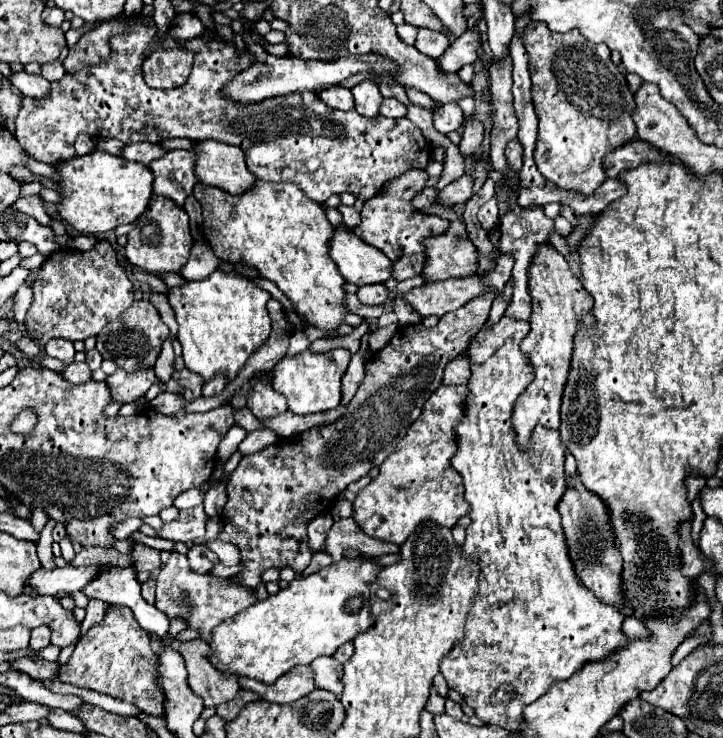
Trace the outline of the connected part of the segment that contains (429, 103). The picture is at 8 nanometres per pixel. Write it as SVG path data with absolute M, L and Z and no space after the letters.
M406 88L406 94L408 94L408 98L410 98L414 104L418 104L418 106L422 106L422 108L432 110L434 100L430 100L424 92L420 92L420 90L416 90L416 88Z

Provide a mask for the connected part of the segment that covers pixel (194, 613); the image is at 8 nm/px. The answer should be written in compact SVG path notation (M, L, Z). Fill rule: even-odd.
M170 552L166 564L162 564L156 576L156 608L164 612L168 618L184 618L190 628L200 630L202 640L210 640L210 632L220 622L232 618L240 610L252 606L256 602L254 592L246 592L238 584L230 584L226 578L216 578L212 574L200 576L188 568L188 558L178 552Z

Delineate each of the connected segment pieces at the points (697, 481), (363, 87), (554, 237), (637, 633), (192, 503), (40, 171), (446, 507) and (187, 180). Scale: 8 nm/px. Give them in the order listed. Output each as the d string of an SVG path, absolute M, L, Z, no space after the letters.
M690 474L690 476L684 480L684 486L686 486L686 490L688 490L688 500L690 500L690 504L692 504L694 498L696 498L696 494L700 492L700 488L706 486L706 478L696 476L696 474Z
M364 80L358 86L352 88L354 100L356 100L356 112L362 116L378 116L380 104L382 104L382 94L378 90L378 86L372 80Z
M555 230L550 234L548 243L554 246L554 248L564 256L569 255L571 252L571 249L566 245L565 238L559 235Z
M626 618L624 622L622 622L622 634L628 638L630 636L630 640L636 640L636 638L646 638L646 628L644 628L644 624L640 624L640 620L638 618Z
M193 488L177 496L173 505L179 510L193 508L203 503L204 496L205 492L202 492L198 488Z
M27 152L26 154L28 155L26 166L31 172L39 176L52 179L52 181L59 181L60 176L56 172L54 166L33 160L33 158Z
M440 386L424 404L420 418L408 428L406 436L398 444L398 448L384 460L380 466L380 474L358 492L356 500L352 502L352 520L372 538L404 544L404 540L414 532L414 528L424 520L434 520L440 526L452 528L462 516L468 516L470 504L464 498L464 484L460 474L450 466L450 458L456 452L456 440L452 440L452 424L460 420L460 400L468 394L464 386Z
M172 150L162 158L150 164L154 174L154 194L174 200L178 206L184 204L184 198L192 194L194 184L198 182L192 166L196 164L192 150Z

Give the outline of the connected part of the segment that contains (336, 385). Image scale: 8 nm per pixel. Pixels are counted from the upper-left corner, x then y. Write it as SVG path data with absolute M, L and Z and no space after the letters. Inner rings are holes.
M304 350L296 356L284 356L272 368L272 386L276 392L288 398L288 410L294 414L312 414L312 412L326 412L330 408L338 408L340 404L340 386L342 376L348 368L350 352L348 350L330 350L330 352L312 352Z

